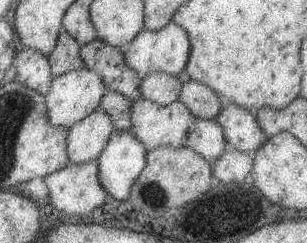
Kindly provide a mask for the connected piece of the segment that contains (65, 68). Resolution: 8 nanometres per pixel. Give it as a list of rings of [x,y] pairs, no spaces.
[[[62,31],[59,44],[54,53],[49,55],[52,75],[58,77],[71,71],[82,71],[86,68],[86,62],[82,57],[82,46],[79,41],[68,31]]]

